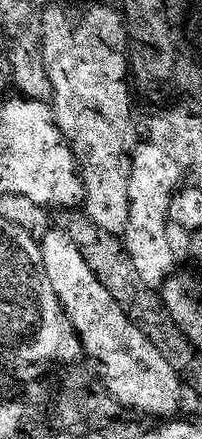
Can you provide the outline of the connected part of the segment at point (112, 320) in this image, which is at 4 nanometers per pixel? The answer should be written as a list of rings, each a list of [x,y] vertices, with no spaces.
[[[51,227],[47,229],[46,234],[40,238],[40,244],[48,283],[52,283],[52,291],[58,296],[58,302],[63,312],[66,313],[71,328],[78,336],[79,343],[82,344],[83,354],[87,358],[90,356],[98,364],[98,373],[102,376],[101,388],[111,393],[125,409],[133,409],[139,415],[145,415],[147,418],[162,417],[158,419],[173,418],[175,416],[174,408],[181,403],[182,389],[184,390],[183,382],[178,380],[176,371],[172,371],[172,367],[168,367],[168,362],[160,355],[160,351],[156,351],[156,347],[152,347],[152,343],[148,343],[148,339],[144,339],[144,335],[140,335],[140,327],[133,325],[128,319],[128,315],[124,315],[124,311],[120,311],[116,299],[112,299],[112,295],[108,295],[108,291],[104,291],[104,287],[100,287],[100,279],[96,279],[96,275],[92,275],[88,263],[84,263],[84,255],[80,255],[76,243],[72,243],[65,228]]]

